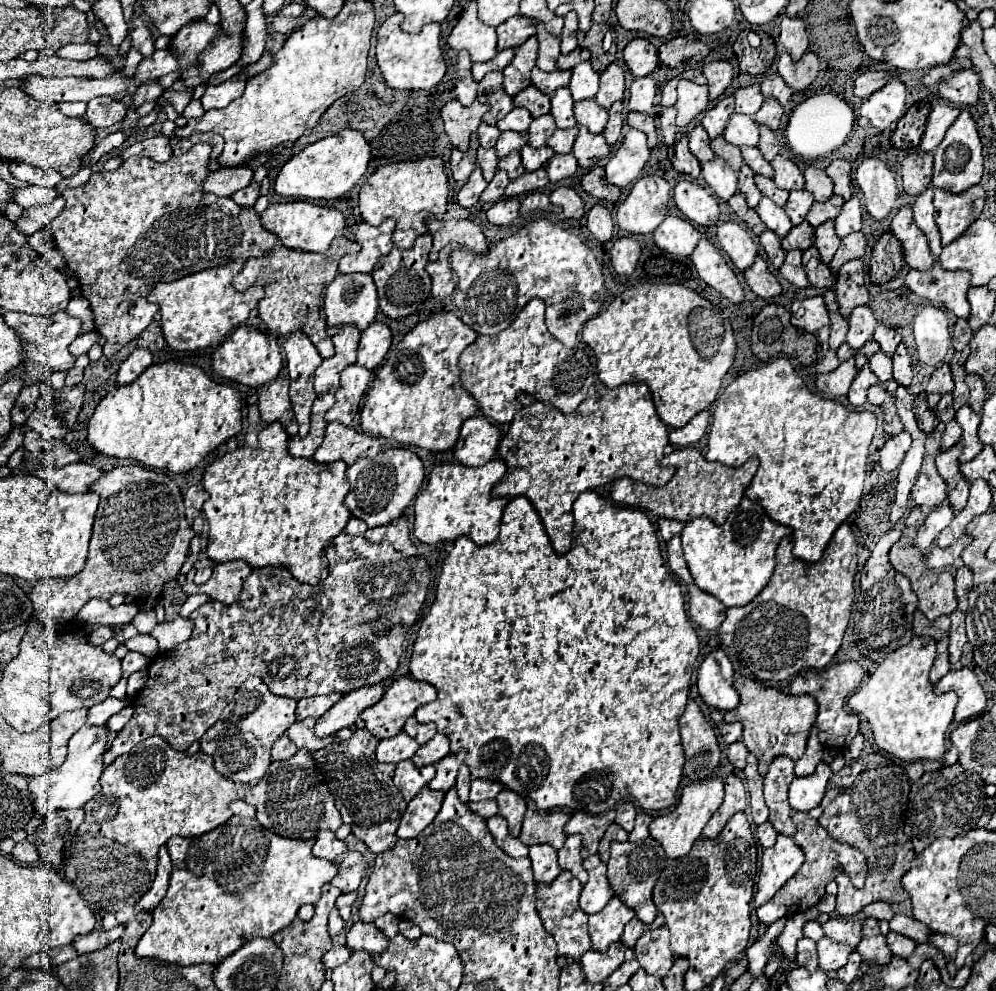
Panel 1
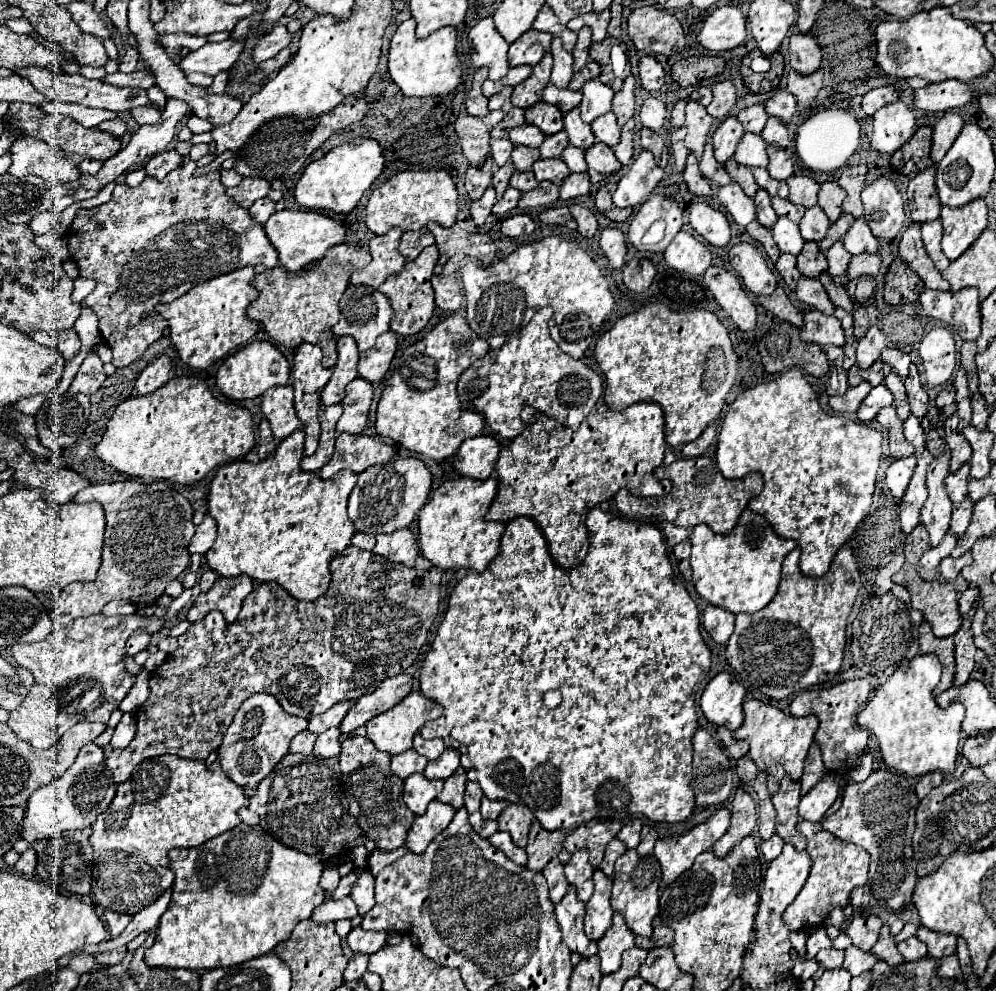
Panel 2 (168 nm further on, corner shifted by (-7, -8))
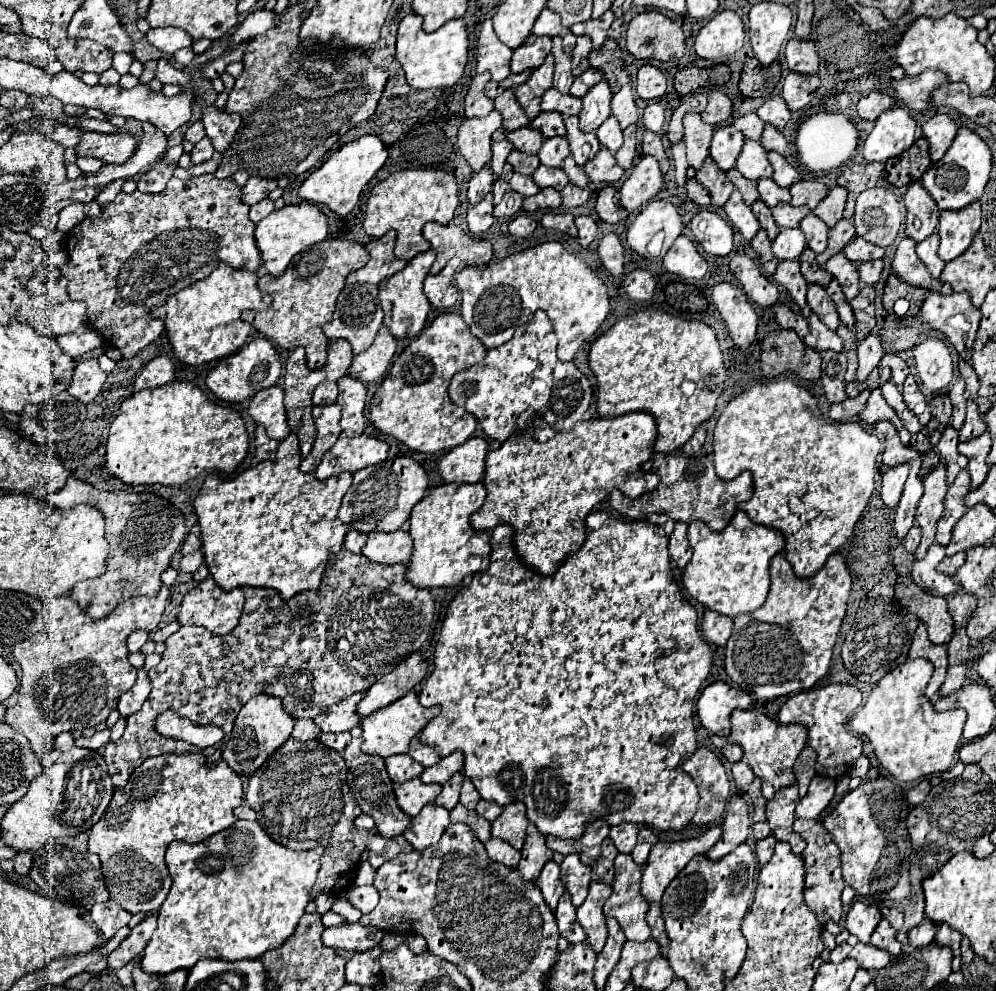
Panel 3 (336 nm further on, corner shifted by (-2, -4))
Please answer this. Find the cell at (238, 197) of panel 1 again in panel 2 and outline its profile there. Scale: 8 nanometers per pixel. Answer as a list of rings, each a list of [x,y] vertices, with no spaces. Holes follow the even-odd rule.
[[[264,197],[264,199],[258,199],[252,207],[250,207],[250,215],[256,223],[264,225],[268,221],[268,217],[274,213],[274,201]]]

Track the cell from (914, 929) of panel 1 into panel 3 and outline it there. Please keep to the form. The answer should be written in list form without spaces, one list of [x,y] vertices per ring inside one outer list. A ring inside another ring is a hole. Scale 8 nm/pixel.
[[[939,925],[933,943],[939,945],[939,947],[949,947],[949,949],[953,951],[953,955],[959,955],[959,943],[961,943],[961,937],[963,937],[963,935],[961,935],[959,931],[951,929],[949,925]]]

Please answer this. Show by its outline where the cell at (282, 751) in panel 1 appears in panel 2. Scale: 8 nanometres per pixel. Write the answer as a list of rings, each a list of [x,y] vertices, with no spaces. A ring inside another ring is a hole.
[[[302,731],[298,733],[292,743],[290,743],[290,753],[302,753],[302,755],[310,755],[312,747],[316,743],[316,735],[310,731]]]

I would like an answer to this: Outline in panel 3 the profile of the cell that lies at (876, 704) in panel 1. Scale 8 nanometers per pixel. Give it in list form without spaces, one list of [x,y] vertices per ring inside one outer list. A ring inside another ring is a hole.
[[[905,661],[873,687],[867,703],[862,703],[851,721],[847,721],[847,729],[857,737],[865,735],[871,741],[879,763],[899,781],[917,781],[921,777],[951,769],[953,755],[961,741],[967,715],[963,709],[939,713],[931,707],[931,701],[925,697],[925,687],[931,675],[931,661]]]

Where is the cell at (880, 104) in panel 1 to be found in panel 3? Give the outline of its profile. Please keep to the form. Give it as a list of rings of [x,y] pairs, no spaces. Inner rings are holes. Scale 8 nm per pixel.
[[[891,107],[879,115],[873,131],[865,139],[865,161],[887,161],[907,151],[915,141],[915,119],[903,107]]]

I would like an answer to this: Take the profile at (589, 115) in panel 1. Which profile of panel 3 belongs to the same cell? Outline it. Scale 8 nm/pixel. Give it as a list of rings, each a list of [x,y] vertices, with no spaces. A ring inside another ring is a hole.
[[[609,115],[609,117],[599,125],[599,129],[595,131],[595,135],[597,135],[599,143],[601,143],[603,147],[607,147],[611,153],[615,153],[615,151],[621,147],[621,143],[623,143],[623,133],[621,133],[619,121],[617,121],[613,115]]]

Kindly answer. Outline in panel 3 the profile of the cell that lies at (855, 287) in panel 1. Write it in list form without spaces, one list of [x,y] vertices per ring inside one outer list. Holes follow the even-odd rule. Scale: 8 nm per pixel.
[[[861,295],[857,299],[849,301],[855,313],[855,335],[857,339],[867,337],[867,333],[871,333],[871,329],[875,327],[875,307],[873,301],[865,301]]]

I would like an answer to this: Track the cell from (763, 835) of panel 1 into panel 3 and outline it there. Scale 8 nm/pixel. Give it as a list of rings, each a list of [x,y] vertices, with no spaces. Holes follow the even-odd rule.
[[[769,835],[769,837],[765,837],[765,839],[761,839],[761,841],[755,843],[755,855],[757,855],[757,859],[759,859],[761,865],[765,865],[771,859],[775,843],[777,843],[777,839],[773,835]]]

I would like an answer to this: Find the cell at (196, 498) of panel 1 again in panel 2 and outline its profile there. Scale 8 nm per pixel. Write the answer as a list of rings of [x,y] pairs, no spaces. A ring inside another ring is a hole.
[[[206,515],[204,523],[196,527],[196,533],[188,545],[190,555],[194,555],[194,553],[204,555],[214,545],[214,539],[216,539],[216,525],[214,525],[214,519],[210,515]]]

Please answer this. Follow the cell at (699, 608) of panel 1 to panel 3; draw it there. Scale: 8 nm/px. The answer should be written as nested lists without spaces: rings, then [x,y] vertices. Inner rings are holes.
[[[707,609],[703,615],[701,629],[703,629],[703,635],[707,641],[711,641],[715,645],[725,645],[729,635],[731,635],[731,629],[733,629],[733,619],[725,617],[717,611]]]

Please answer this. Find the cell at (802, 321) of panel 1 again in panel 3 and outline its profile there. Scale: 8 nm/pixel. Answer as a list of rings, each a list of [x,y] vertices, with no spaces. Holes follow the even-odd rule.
[[[815,313],[809,315],[809,333],[805,335],[805,345],[817,349],[817,351],[823,351],[823,349],[833,349],[833,351],[839,351],[839,341],[843,341],[837,331],[831,331],[827,329],[819,317]]]

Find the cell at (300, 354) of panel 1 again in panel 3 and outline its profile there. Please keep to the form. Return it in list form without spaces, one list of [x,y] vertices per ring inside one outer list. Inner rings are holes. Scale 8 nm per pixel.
[[[303,347],[293,349],[289,353],[285,365],[285,377],[283,377],[285,409],[289,417],[289,427],[299,437],[303,457],[309,455],[317,435],[311,417],[311,409],[313,409],[311,395],[321,381],[325,381],[325,369],[309,369],[305,359],[305,349]]]

